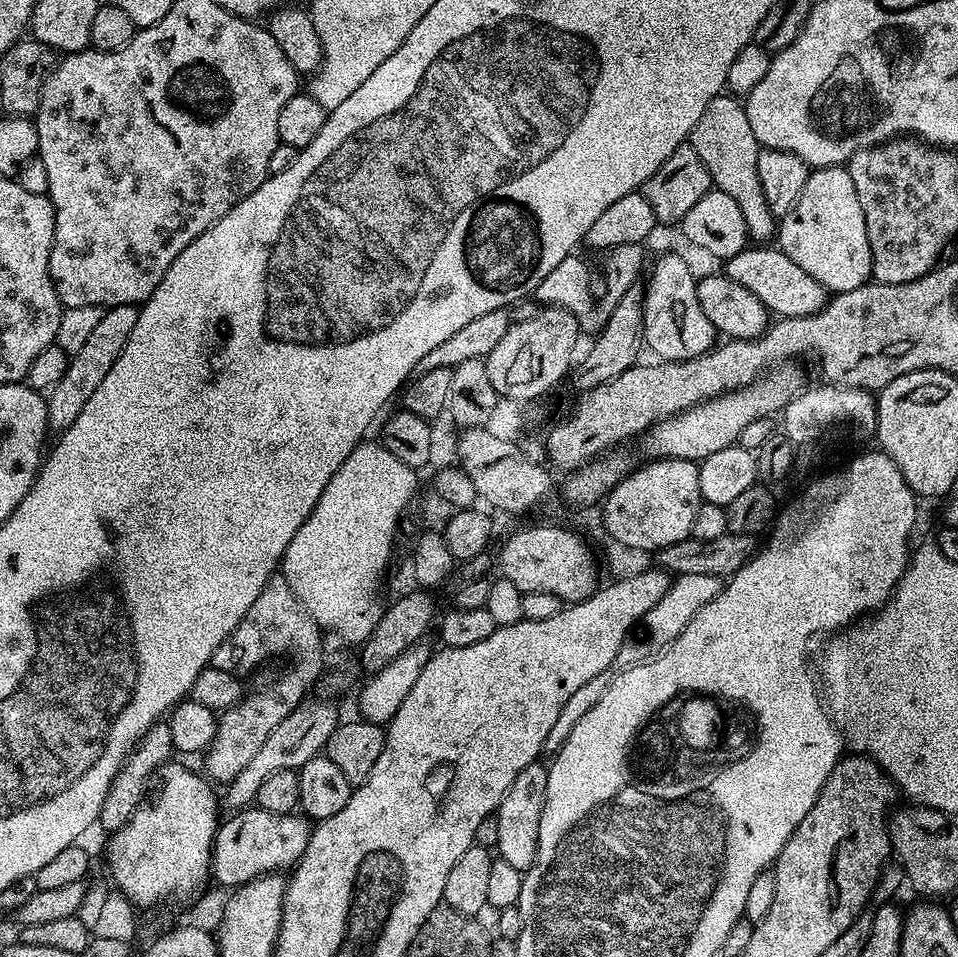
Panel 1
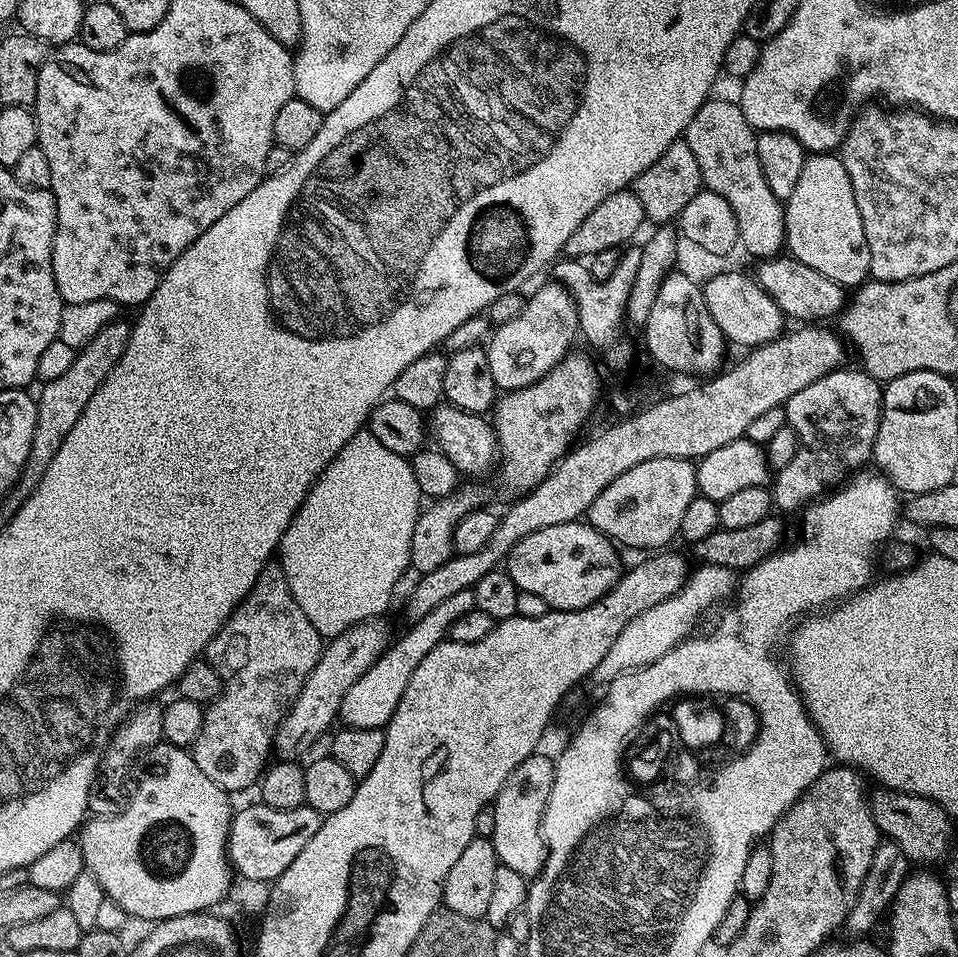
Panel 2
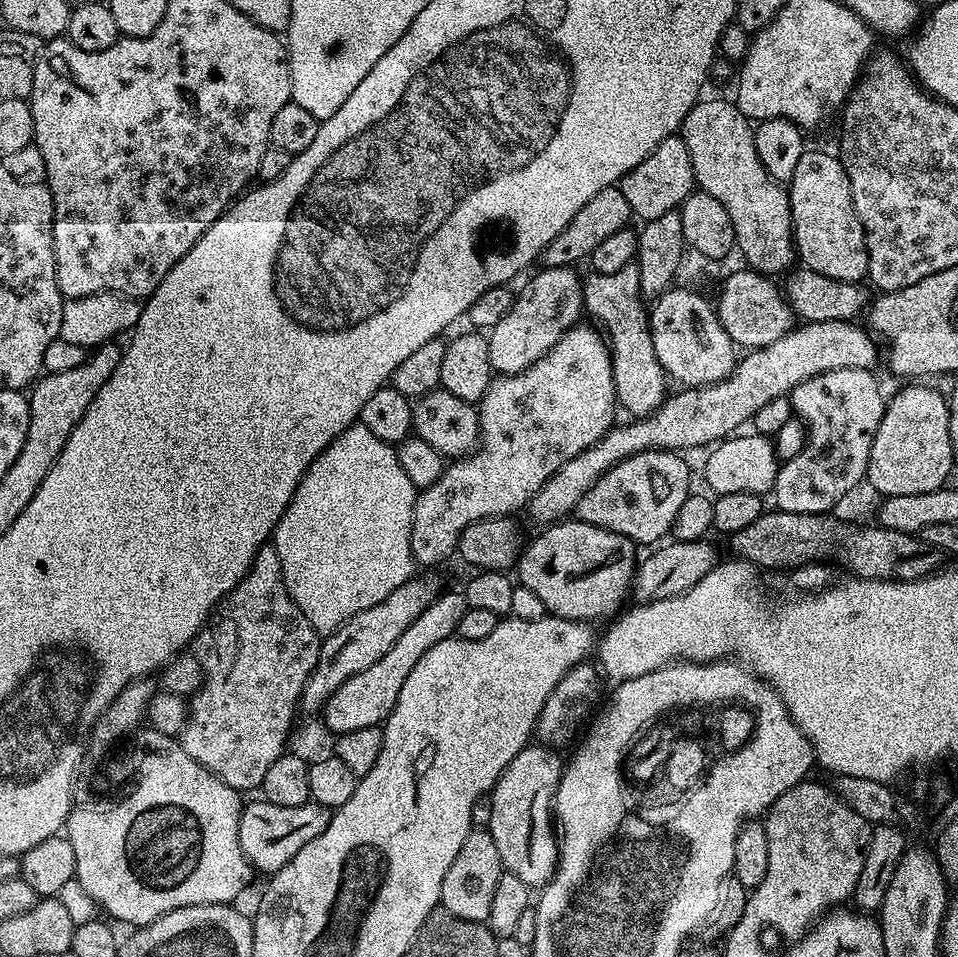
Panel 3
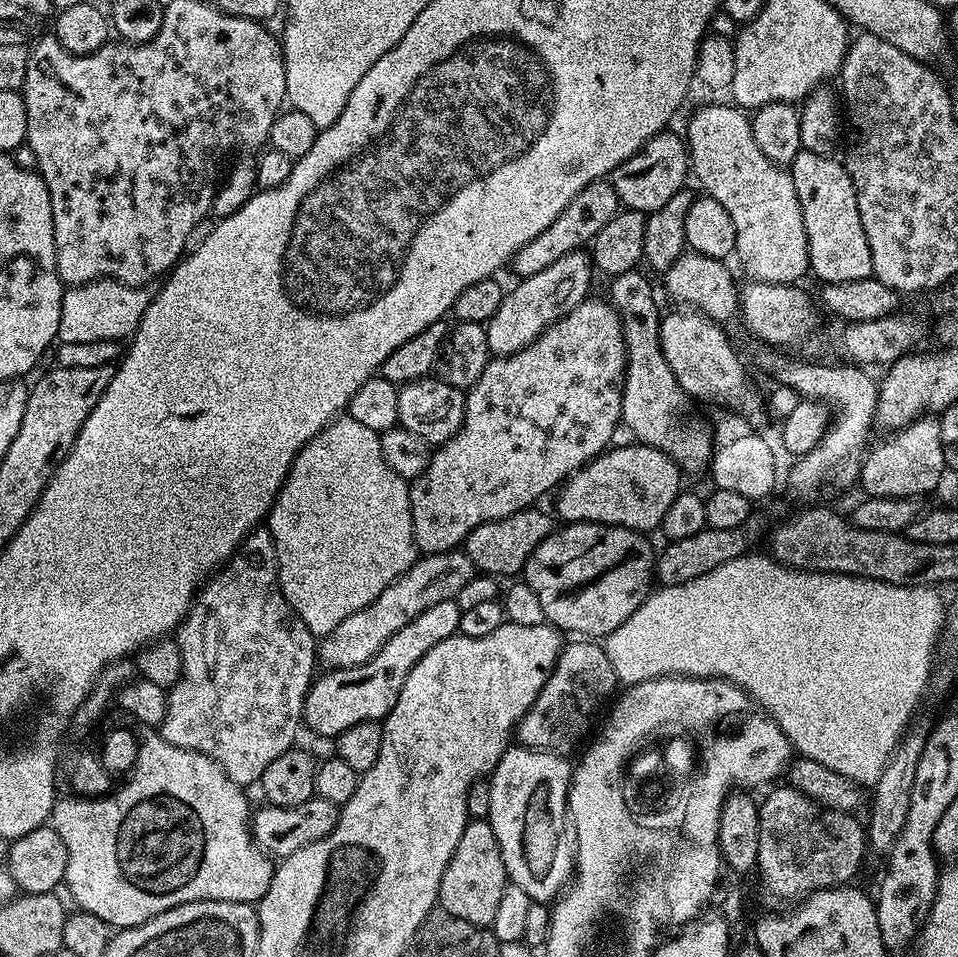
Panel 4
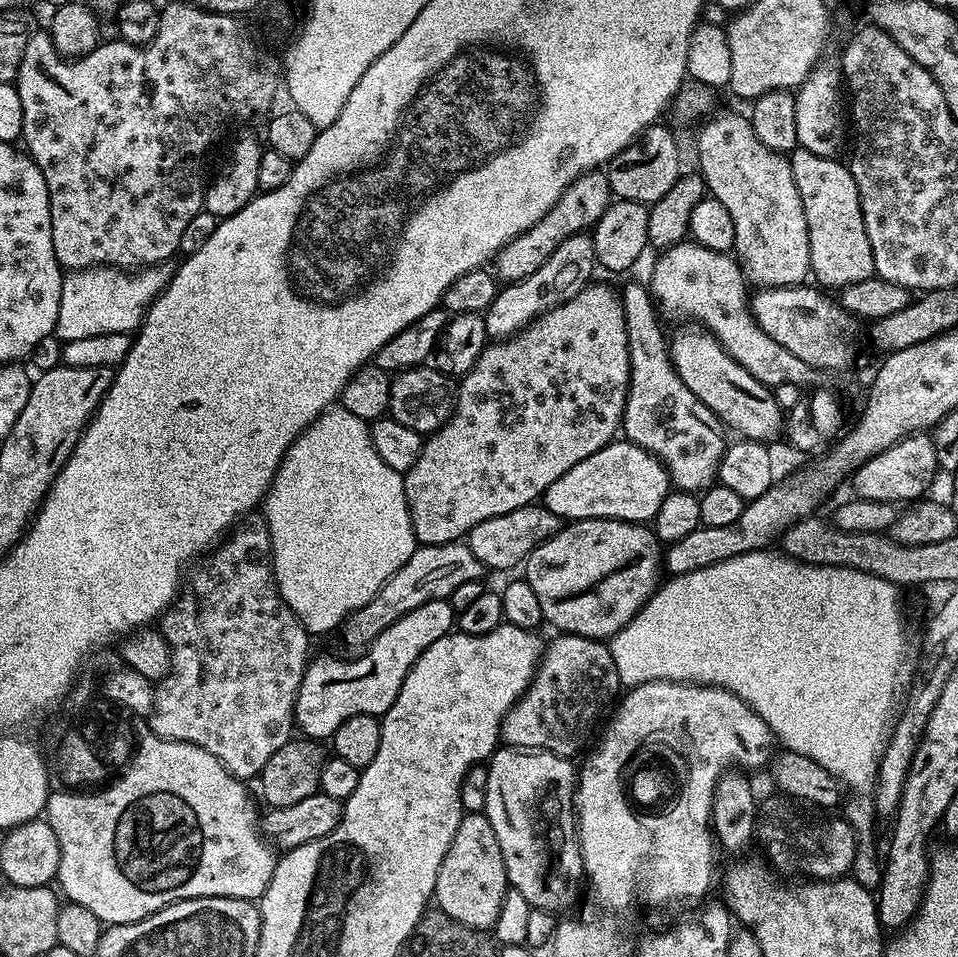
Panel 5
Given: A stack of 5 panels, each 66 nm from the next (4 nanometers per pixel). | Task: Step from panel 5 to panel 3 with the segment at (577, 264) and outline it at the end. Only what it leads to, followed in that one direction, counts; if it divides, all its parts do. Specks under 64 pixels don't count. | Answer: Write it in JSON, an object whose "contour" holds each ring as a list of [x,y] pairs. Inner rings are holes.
{"contour":[[[575,267],[544,268],[524,288],[524,293],[517,295],[513,306],[487,333],[488,345],[490,346],[490,362],[493,373],[512,376],[516,372],[525,372],[538,358],[542,358],[554,347],[570,329],[575,328],[584,312],[586,289],[580,285],[580,276]]]}

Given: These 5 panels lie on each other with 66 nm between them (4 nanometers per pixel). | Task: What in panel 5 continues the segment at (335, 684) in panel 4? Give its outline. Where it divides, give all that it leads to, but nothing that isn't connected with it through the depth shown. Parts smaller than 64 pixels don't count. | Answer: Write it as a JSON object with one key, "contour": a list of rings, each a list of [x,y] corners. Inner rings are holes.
{"contour":[[[431,600],[398,618],[378,638],[374,638],[353,660],[339,660],[336,656],[320,656],[309,659],[308,669],[304,671],[302,686],[296,695],[294,724],[305,737],[317,742],[327,741],[346,722],[358,714],[377,718],[394,706],[406,674],[418,662],[418,658],[438,638],[453,631],[452,616],[454,609],[448,600]]]}

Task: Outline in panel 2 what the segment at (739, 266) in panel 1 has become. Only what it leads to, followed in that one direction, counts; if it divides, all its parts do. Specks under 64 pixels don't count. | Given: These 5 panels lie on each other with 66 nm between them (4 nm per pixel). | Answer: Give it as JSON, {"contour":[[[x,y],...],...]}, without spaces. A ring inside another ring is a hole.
{"contour":[[[781,254],[764,258],[754,271],[754,279],[774,298],[774,302],[784,311],[789,321],[796,322],[828,322],[828,319],[839,317],[846,303],[846,289],[843,284],[834,282],[834,278],[826,278],[826,274],[818,274],[806,262],[798,262],[791,254]]]}

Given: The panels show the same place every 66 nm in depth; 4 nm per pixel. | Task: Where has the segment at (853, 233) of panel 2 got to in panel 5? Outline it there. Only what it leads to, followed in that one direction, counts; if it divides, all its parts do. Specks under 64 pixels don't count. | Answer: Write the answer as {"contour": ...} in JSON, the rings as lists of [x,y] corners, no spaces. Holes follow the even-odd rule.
{"contour":[[[799,146],[792,149],[790,159],[794,174],[794,186],[798,186],[798,198],[802,198],[802,210],[806,210],[810,262],[812,263],[810,272],[814,280],[816,276],[815,283],[828,290],[839,290],[873,276],[876,270],[874,254],[870,250],[870,238],[866,234],[866,226],[862,218],[858,186],[850,174],[847,163],[839,164],[839,159],[820,157]]]}

